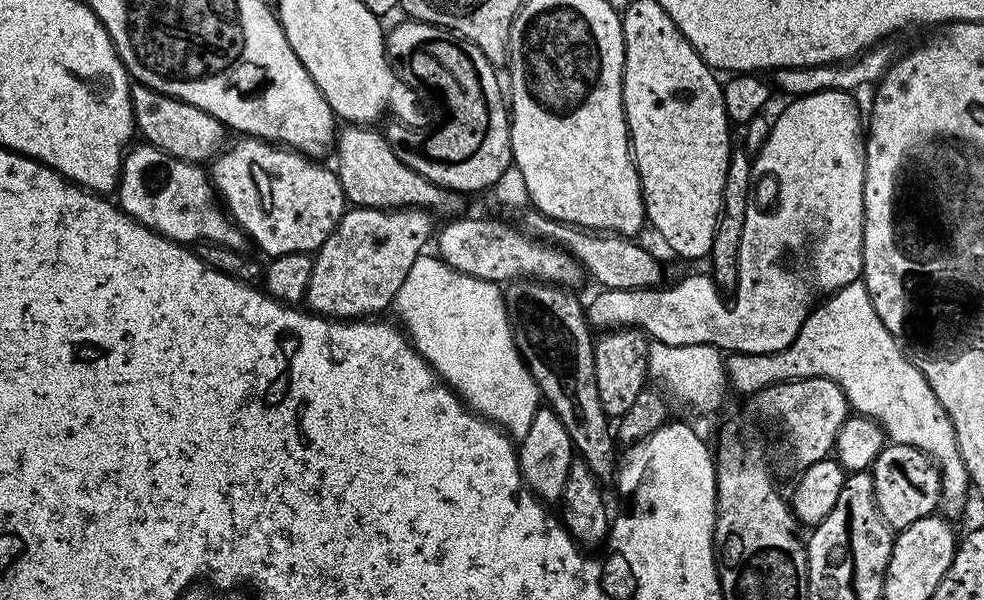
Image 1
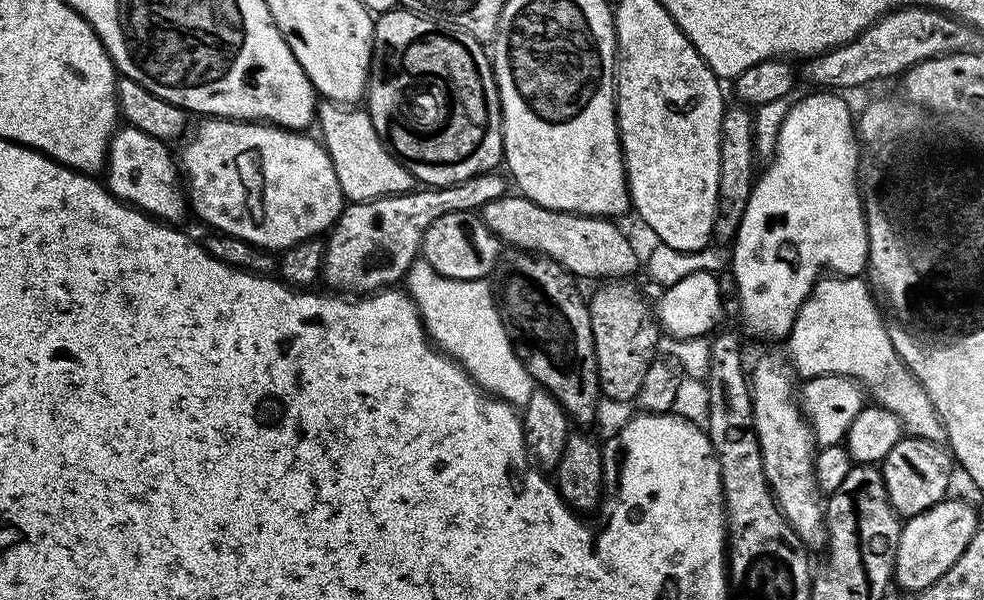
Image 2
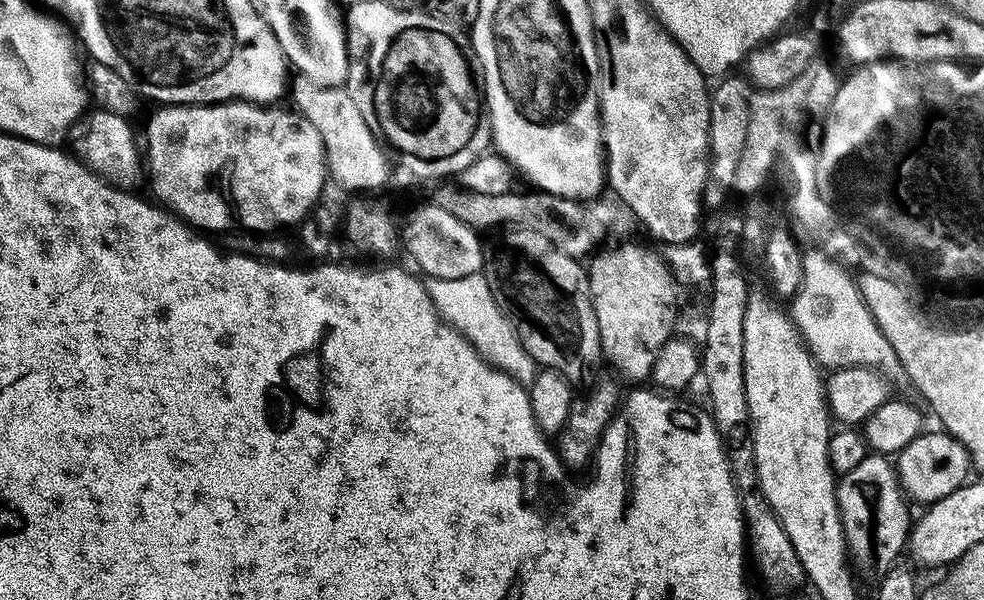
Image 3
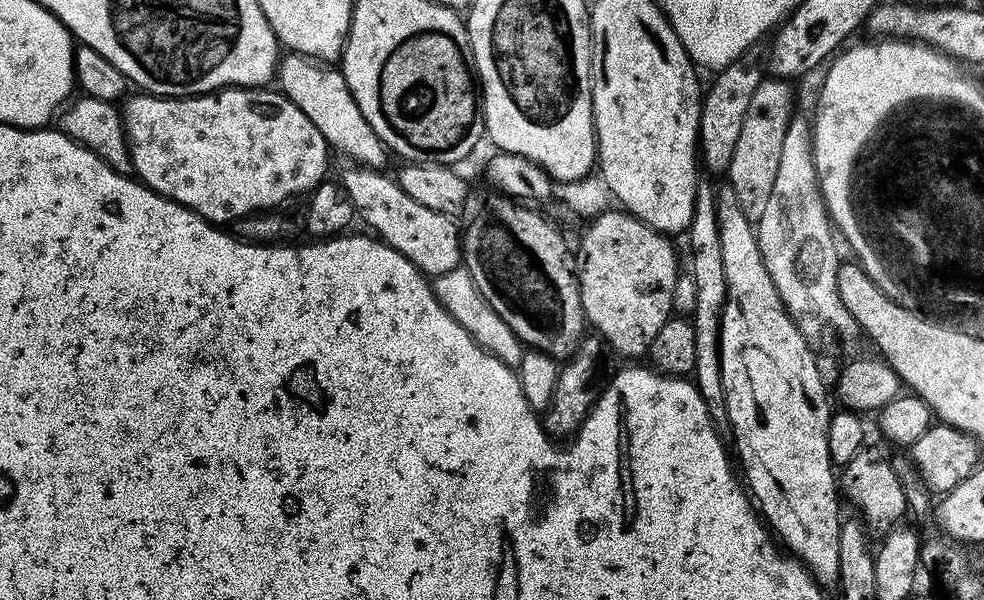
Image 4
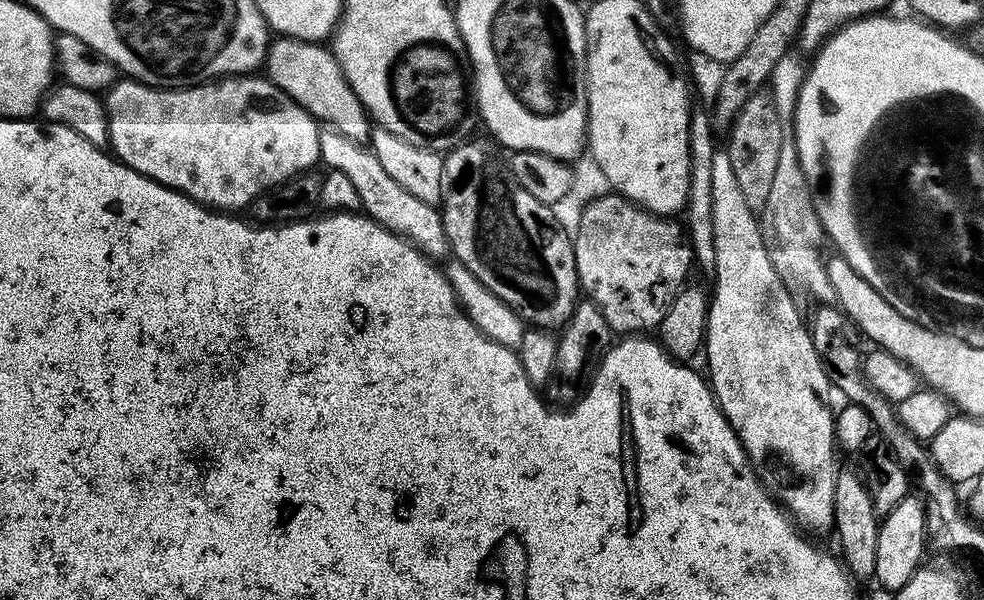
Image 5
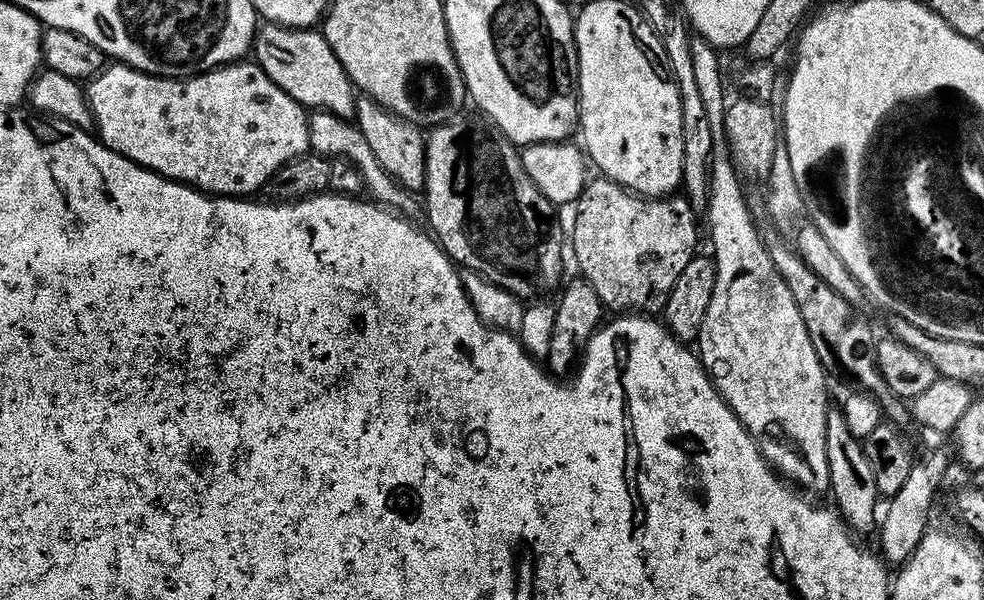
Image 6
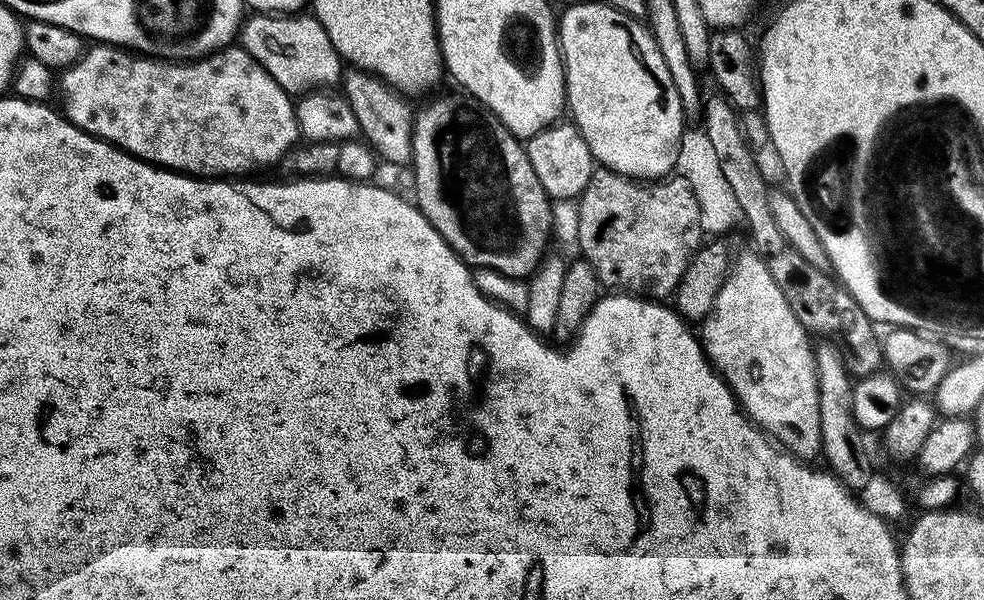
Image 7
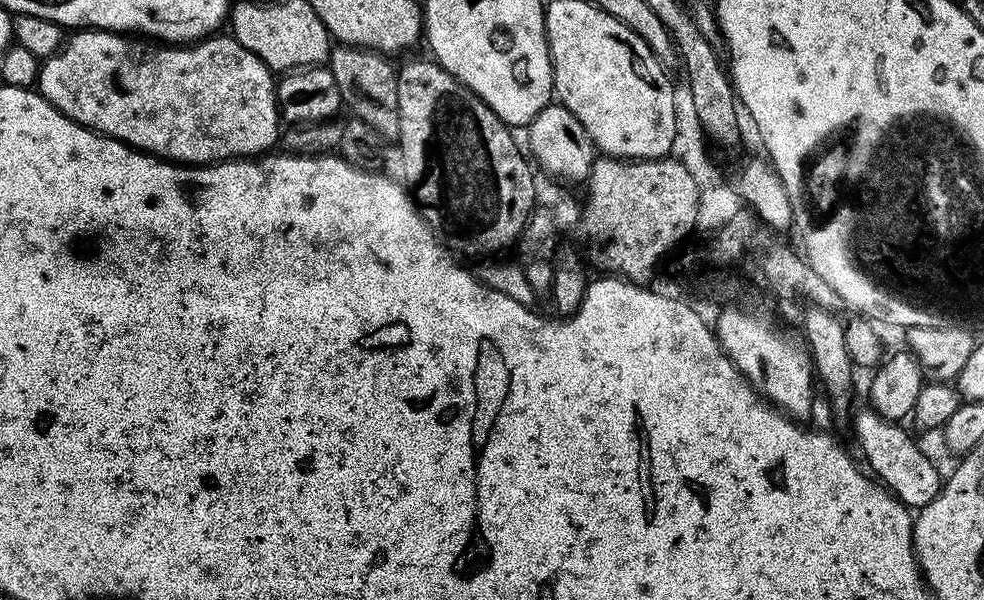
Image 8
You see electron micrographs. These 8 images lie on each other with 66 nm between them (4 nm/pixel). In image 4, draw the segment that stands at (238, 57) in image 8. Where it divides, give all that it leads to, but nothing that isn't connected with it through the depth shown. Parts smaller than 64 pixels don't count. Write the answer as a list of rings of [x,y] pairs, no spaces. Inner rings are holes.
[[[271,87],[262,88],[222,88],[218,92],[207,92],[205,96],[154,96],[151,94],[129,95],[122,104],[122,119],[124,134],[128,142],[128,153],[132,156],[132,172],[147,188],[152,188],[158,194],[194,210],[203,220],[208,220],[214,226],[228,226],[245,216],[255,216],[265,210],[276,210],[287,202],[291,196],[311,193],[329,175],[328,152],[330,146],[322,138],[318,126],[290,102],[290,98],[279,90]]]

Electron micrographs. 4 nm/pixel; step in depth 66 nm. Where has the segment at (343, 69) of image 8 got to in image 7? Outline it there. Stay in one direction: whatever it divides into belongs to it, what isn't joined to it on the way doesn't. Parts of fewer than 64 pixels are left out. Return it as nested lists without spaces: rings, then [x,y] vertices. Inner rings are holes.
[[[348,70],[342,76],[342,95],[350,102],[354,118],[358,118],[360,136],[374,149],[377,157],[388,164],[411,165],[412,122],[414,108],[401,93],[371,72]]]

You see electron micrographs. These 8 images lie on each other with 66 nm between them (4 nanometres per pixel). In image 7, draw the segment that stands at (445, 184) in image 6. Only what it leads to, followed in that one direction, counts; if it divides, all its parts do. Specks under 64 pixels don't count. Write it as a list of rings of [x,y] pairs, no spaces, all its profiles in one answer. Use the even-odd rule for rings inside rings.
[[[452,92],[449,96],[440,96],[437,100],[429,99],[427,101],[429,104],[421,112],[419,109],[415,113],[412,122],[412,162],[410,165],[412,180],[416,183],[414,203],[424,213],[424,217],[428,219],[430,226],[434,226],[434,230],[438,230],[438,234],[446,241],[448,247],[453,248],[457,256],[465,264],[471,266],[473,269],[489,268],[490,270],[498,270],[515,280],[524,280],[525,278],[531,277],[532,273],[539,266],[540,261],[544,259],[546,253],[549,251],[548,231],[550,234],[554,228],[553,201],[546,194],[542,182],[538,182],[538,174],[534,174],[534,166],[530,166],[527,147],[517,137],[513,136],[508,127],[481,100],[476,99],[475,96],[457,92]]]

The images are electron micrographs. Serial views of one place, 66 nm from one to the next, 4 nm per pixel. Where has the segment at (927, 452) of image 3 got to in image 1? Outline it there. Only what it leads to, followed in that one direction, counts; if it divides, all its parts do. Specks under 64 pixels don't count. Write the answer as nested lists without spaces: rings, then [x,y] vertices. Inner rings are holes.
[[[889,443],[872,463],[876,505],[888,527],[899,530],[933,515],[940,502],[940,469],[922,450],[905,444]]]

